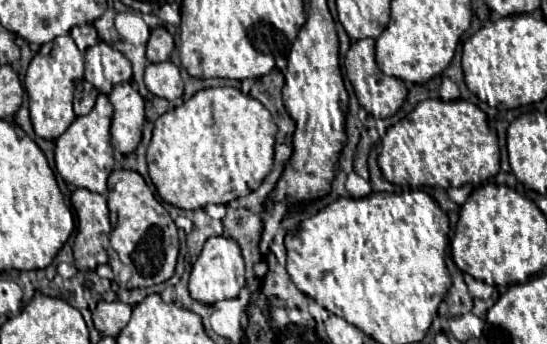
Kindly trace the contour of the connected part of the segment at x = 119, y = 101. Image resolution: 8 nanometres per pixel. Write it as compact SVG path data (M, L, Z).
M131 82L117 84L109 92L113 104L111 142L121 154L131 154L141 142L141 128L145 122L145 102Z

